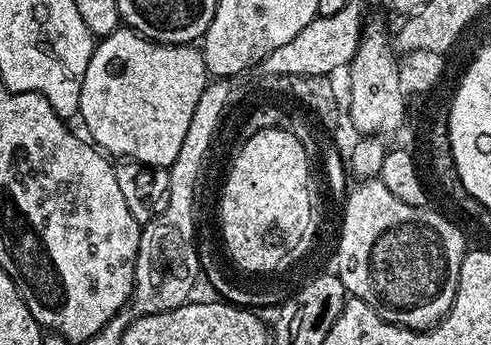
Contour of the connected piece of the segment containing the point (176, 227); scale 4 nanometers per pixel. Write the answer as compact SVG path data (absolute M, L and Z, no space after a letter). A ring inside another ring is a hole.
M220 79L206 82L203 89L203 97L199 97L199 105L195 105L195 113L191 116L191 129L189 135L183 137L183 146L179 148L179 157L167 169L169 172L169 193L165 196L164 204L159 214L150 219L141 227L141 236L137 246L135 257L135 273L133 274L133 296L129 298L127 311L130 316L150 315L151 313L167 313L176 307L182 307L190 302L193 286L199 279L199 266L197 257L197 244L193 237L193 202L199 199L199 194L193 189L193 160L199 155L199 151L205 150L209 142L209 134L217 120L217 114L225 101L226 87Z

